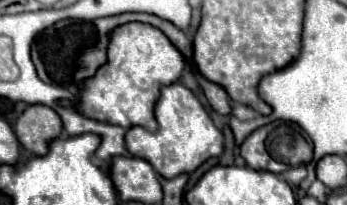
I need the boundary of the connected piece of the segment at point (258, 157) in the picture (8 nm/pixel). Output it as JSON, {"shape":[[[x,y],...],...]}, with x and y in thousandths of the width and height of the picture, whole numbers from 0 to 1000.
{"shape":[[[793,590],[729,639],[695,707],[695,766],[712,785],[729,824],[764,824],[793,849],[813,844],[833,824],[824,800],[793,785],[764,722],[764,683],[772,654],[804,615],[813,590]]]}

